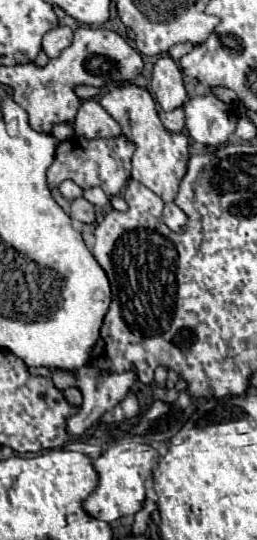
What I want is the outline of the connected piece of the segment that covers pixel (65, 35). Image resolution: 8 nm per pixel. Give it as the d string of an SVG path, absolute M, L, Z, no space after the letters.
M54 27L48 31L42 39L42 51L48 57L58 57L62 49L66 49L72 43L72 29L70 27Z

